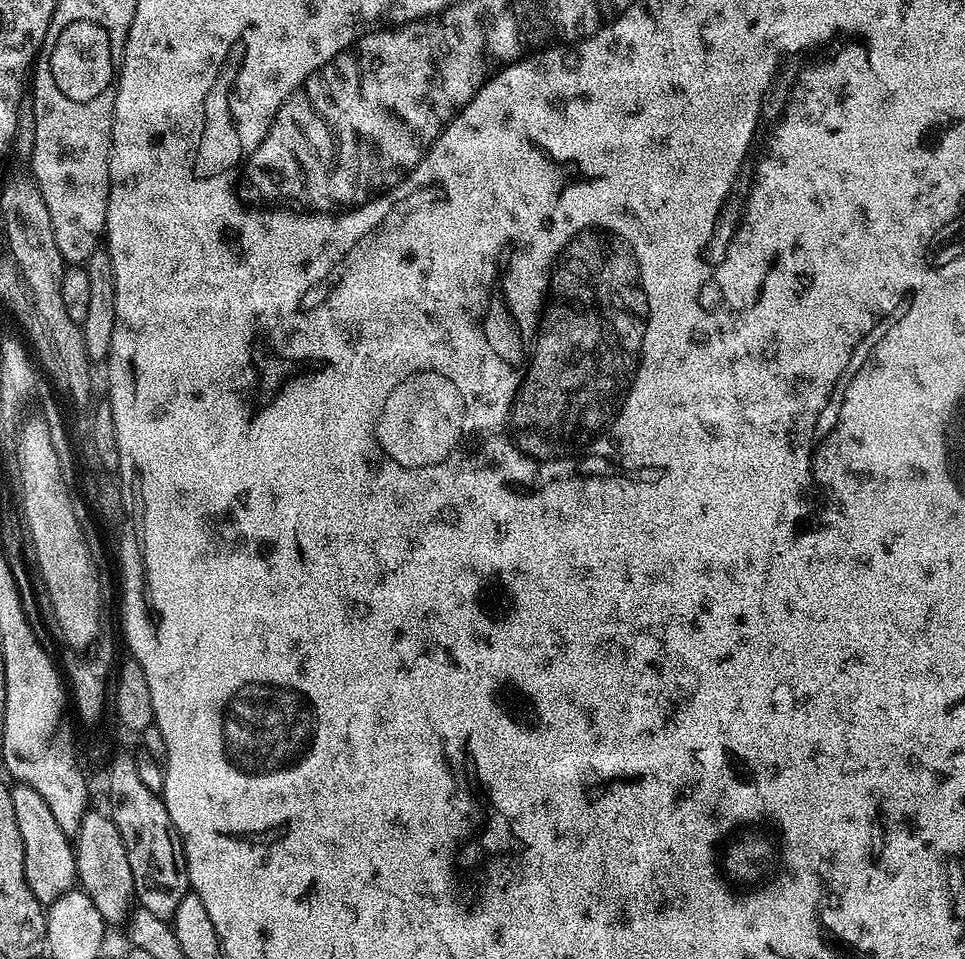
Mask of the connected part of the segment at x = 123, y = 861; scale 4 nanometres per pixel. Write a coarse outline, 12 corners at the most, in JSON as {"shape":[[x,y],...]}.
{"shape":[[84,813],[76,878],[105,925],[134,908],[134,874],[111,815]]}

